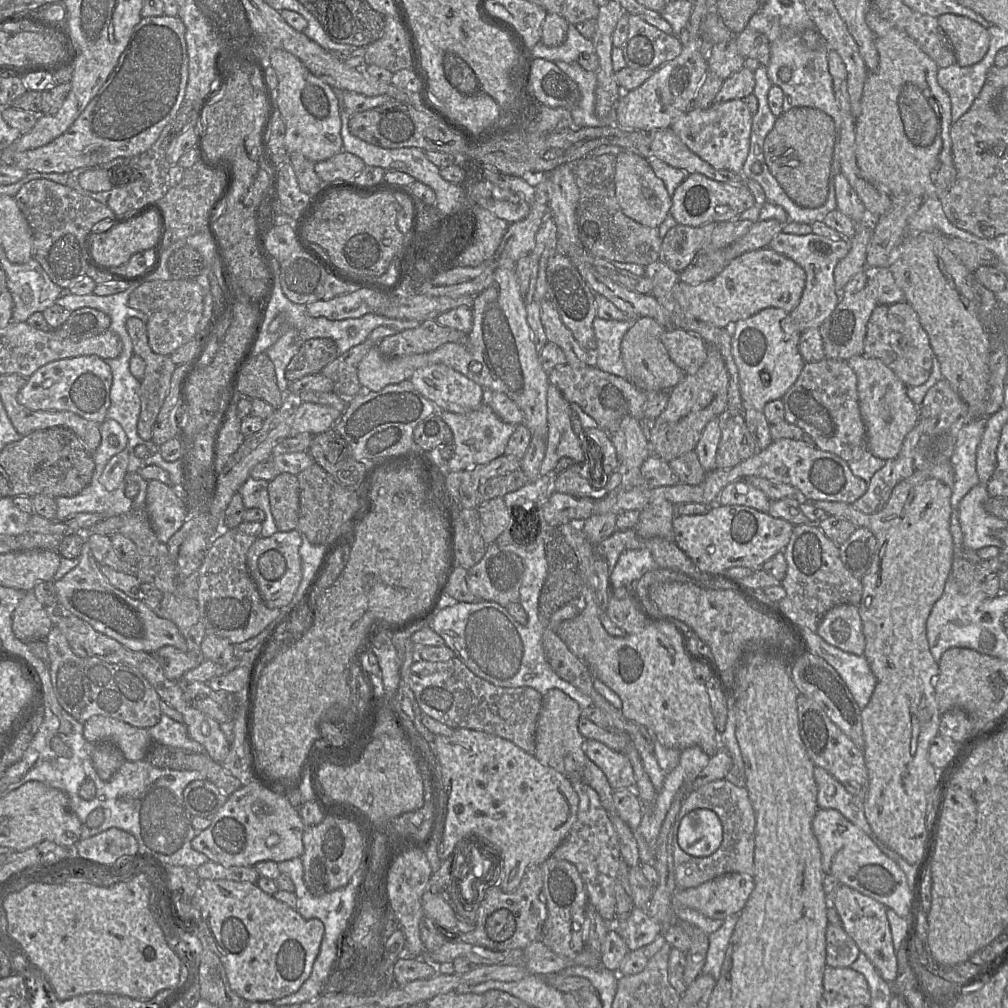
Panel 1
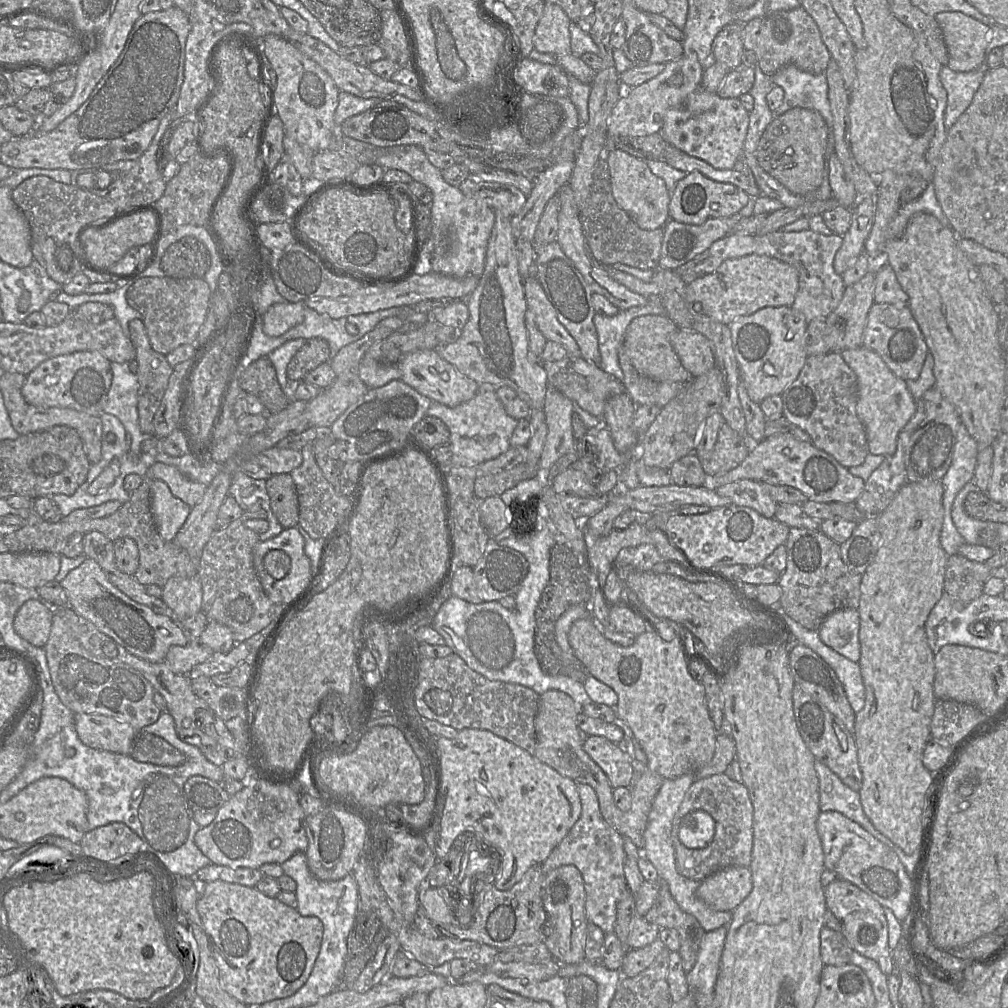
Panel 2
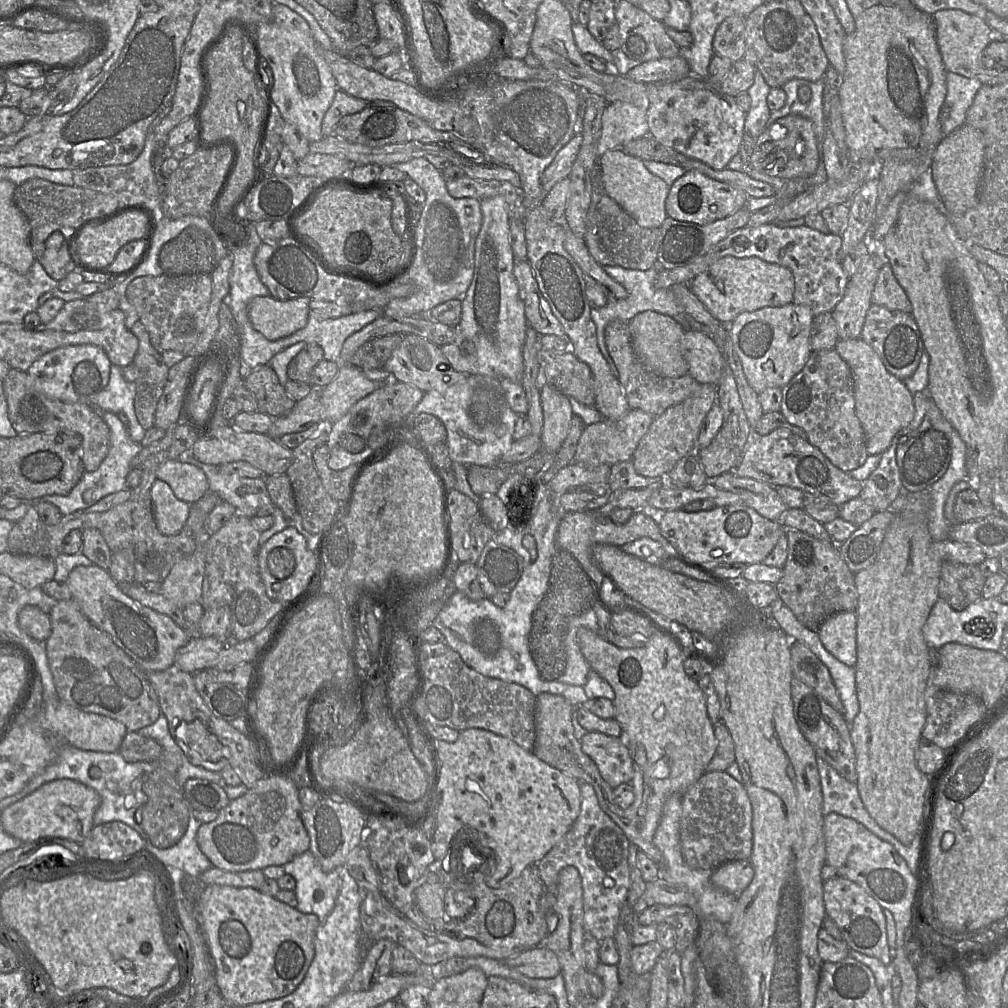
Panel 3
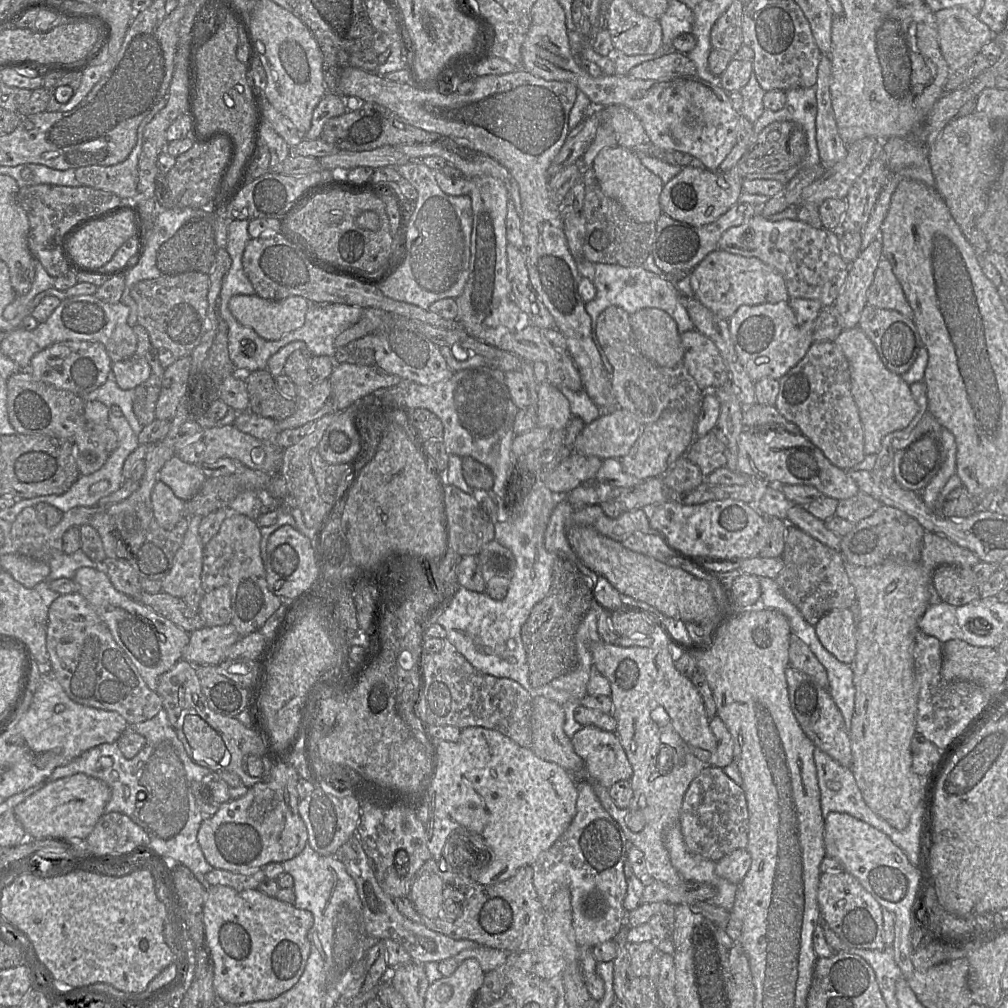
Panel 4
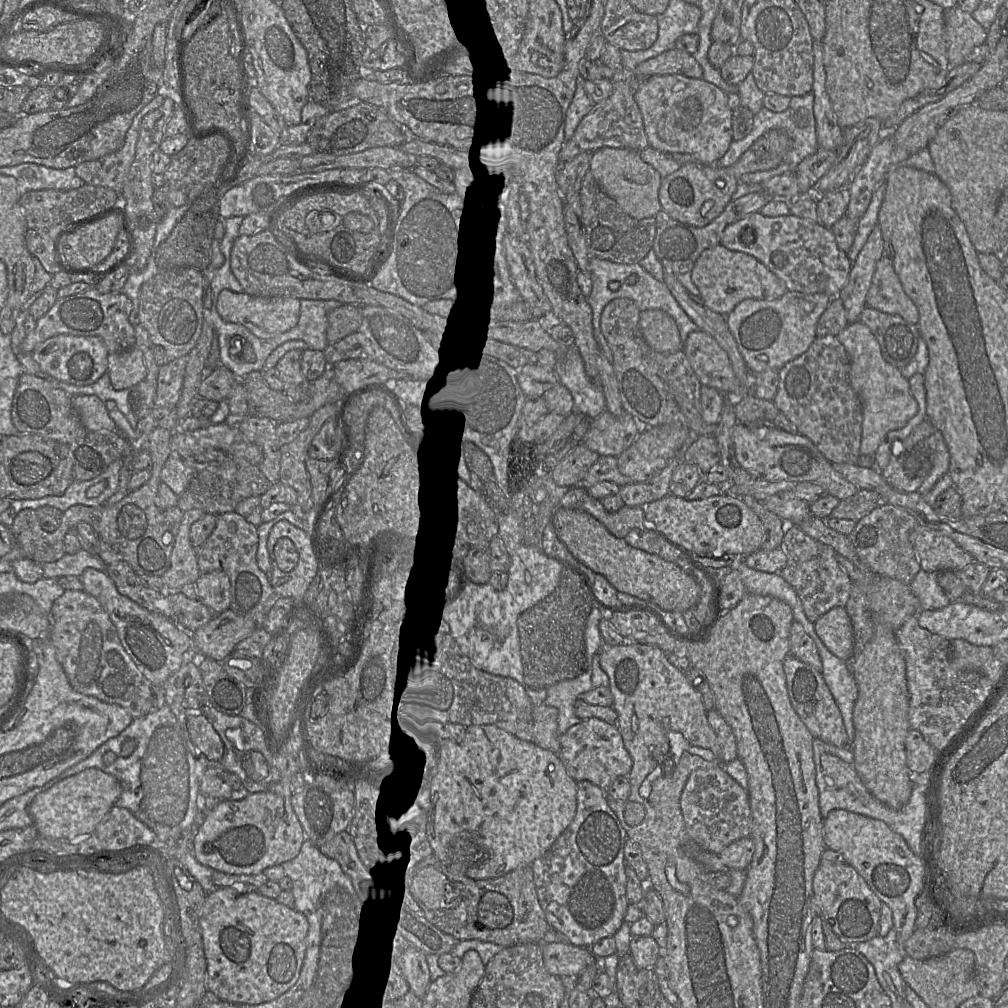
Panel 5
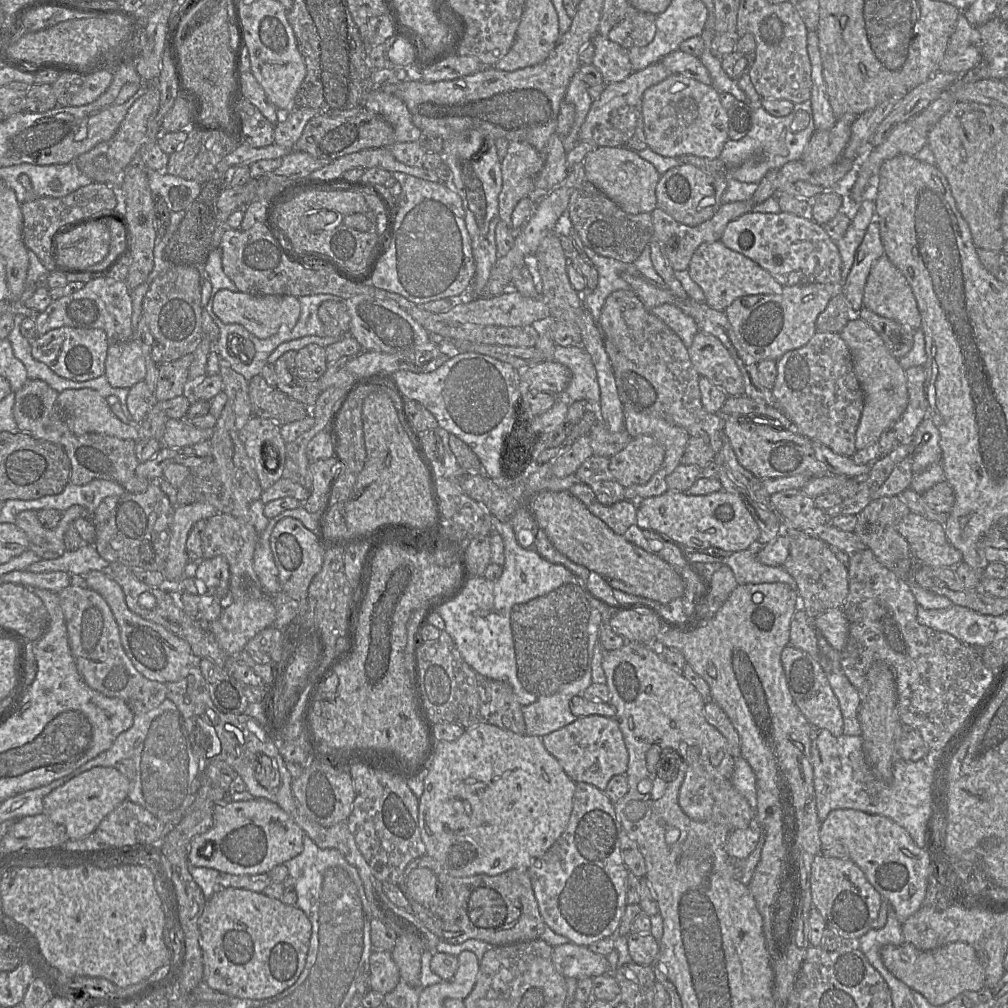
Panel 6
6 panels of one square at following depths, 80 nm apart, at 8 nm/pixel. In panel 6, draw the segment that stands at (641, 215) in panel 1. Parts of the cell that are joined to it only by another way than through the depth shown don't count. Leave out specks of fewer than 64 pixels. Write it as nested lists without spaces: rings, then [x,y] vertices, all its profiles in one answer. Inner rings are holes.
[[[598,147],[585,156],[582,164],[587,179],[626,213],[652,213],[657,207],[656,186],[661,175],[636,151],[622,147]]]

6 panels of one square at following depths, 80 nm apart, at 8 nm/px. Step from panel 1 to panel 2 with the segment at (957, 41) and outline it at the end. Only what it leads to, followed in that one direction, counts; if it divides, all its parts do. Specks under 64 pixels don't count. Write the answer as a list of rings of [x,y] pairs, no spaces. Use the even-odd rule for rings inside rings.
[[[941,12],[934,19],[948,51],[946,66],[955,72],[970,72],[985,64],[989,26],[961,12]]]

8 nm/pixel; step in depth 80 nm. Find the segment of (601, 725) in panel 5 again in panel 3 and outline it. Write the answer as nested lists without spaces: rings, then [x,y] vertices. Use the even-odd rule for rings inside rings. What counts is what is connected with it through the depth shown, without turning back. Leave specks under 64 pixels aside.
[[[587,732],[580,739],[582,751],[596,764],[603,780],[612,788],[630,784],[633,765],[625,741],[600,732]]]

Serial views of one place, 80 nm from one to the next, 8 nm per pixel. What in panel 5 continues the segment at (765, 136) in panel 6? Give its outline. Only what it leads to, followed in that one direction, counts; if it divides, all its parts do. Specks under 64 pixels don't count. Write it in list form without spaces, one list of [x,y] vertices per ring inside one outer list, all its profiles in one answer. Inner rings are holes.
[[[810,91],[802,96],[791,97],[789,107],[783,112],[772,112],[765,107],[762,107],[758,113],[754,114],[751,132],[741,140],[733,140],[727,152],[718,160],[716,165],[721,168],[734,165],[763,133],[770,129],[783,129],[791,137],[793,145],[782,163],[771,170],[743,174],[740,178],[740,182],[747,184],[763,184],[777,175],[781,175],[786,172],[795,172],[800,162],[806,157],[814,154],[819,148],[813,105],[814,95],[812,91]]]

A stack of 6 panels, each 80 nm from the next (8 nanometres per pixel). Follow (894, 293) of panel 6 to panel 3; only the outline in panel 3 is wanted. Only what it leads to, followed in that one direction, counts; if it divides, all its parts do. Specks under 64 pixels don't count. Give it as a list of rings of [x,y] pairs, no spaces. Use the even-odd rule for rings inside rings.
[[[879,248],[876,249],[876,254],[881,258],[881,267],[871,295],[871,303],[912,315],[911,303],[894,276],[888,260],[883,258]]]

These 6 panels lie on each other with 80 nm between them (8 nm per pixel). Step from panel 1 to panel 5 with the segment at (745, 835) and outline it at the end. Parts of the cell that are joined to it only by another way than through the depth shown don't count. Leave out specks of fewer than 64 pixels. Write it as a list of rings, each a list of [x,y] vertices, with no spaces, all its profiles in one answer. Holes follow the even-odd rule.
[[[723,766],[694,770],[683,788],[680,807],[689,839],[703,850],[719,855],[732,842],[751,834],[751,809],[747,790],[732,779]]]

